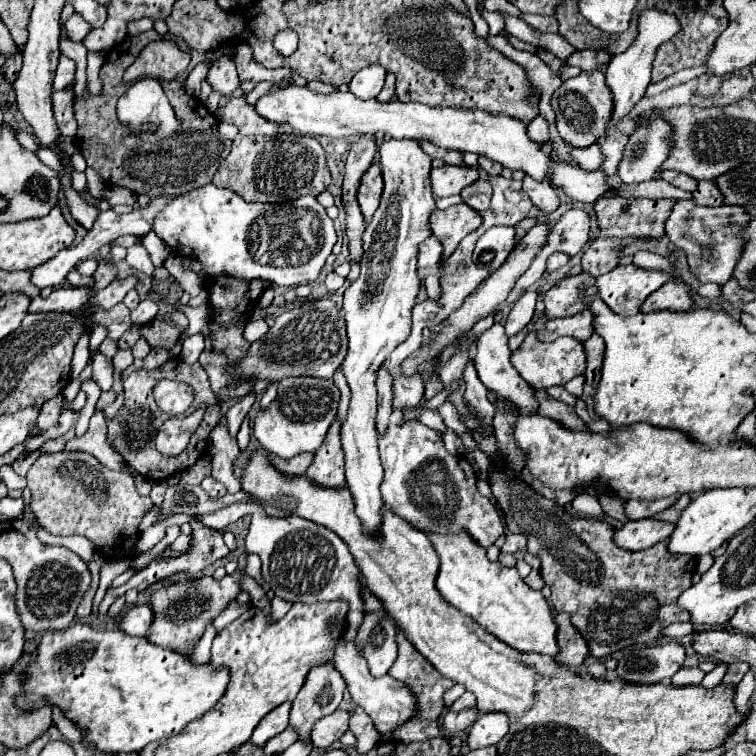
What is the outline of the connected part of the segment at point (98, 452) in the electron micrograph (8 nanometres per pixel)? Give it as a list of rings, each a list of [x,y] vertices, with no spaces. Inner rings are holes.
[[[96,412],[89,421],[89,429],[83,437],[75,437],[67,443],[65,449],[85,451],[95,455],[109,469],[121,469],[121,455],[107,443],[107,423],[103,412]]]

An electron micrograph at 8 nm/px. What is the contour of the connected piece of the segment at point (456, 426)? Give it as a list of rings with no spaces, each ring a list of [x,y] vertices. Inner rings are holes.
[[[445,401],[437,411],[439,411],[439,415],[441,415],[443,423],[445,423],[449,429],[459,431],[459,433],[465,433],[465,431],[467,431],[467,429],[465,429],[465,425],[459,421],[459,413],[457,413],[457,409],[455,409],[455,405],[453,405],[453,403]]]

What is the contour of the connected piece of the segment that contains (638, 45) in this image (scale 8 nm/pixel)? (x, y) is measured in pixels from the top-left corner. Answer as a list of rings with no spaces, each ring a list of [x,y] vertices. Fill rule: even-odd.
[[[647,7],[647,9],[641,11],[637,27],[639,27],[639,33],[637,33],[637,39],[633,41],[633,45],[623,53],[613,55],[613,59],[611,59],[611,63],[607,65],[607,71],[605,71],[607,85],[609,85],[609,89],[613,93],[613,99],[615,99],[611,125],[617,123],[623,115],[627,115],[633,109],[633,105],[643,97],[647,85],[651,83],[651,63],[655,59],[655,53],[657,53],[659,45],[667,43],[681,29],[679,19],[673,13],[661,11],[661,9],[655,9],[655,7]]]

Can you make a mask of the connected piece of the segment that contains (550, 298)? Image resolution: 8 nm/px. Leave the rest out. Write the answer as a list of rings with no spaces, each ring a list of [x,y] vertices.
[[[581,273],[577,277],[569,277],[563,279],[559,283],[555,283],[547,293],[545,293],[545,317],[547,319],[559,319],[559,317],[571,317],[575,313],[581,313],[587,305],[581,299],[579,289],[587,289],[589,295],[597,295],[595,289],[595,279],[587,273]]]

